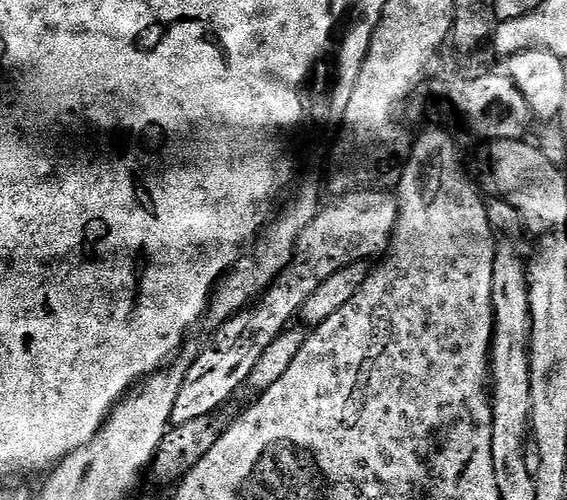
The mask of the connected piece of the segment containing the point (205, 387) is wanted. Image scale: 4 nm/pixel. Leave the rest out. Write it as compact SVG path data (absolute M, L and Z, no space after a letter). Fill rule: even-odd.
M364 191L361 195L354 194L348 193L337 198L332 201L336 203L330 204L329 207L321 206L315 217L306 225L306 229L302 229L288 264L269 285L267 291L255 303L245 307L243 311L239 311L237 315L230 317L221 327L211 332L212 340L204 348L202 346L199 348L195 361L188 367L186 377L182 381L182 389L178 389L178 397L172 410L172 427L181 427L186 421L211 416L215 407L222 406L239 387L243 388L258 357L266 353L266 345L270 345L270 341L277 339L286 330L295 315L297 318L303 312L306 301L310 301L310 293L314 293L314 289L318 289L322 281L334 277L338 269L346 269L346 265L351 263L375 260L388 249L400 208L396 204L395 194L388 192L387 195L384 191Z

